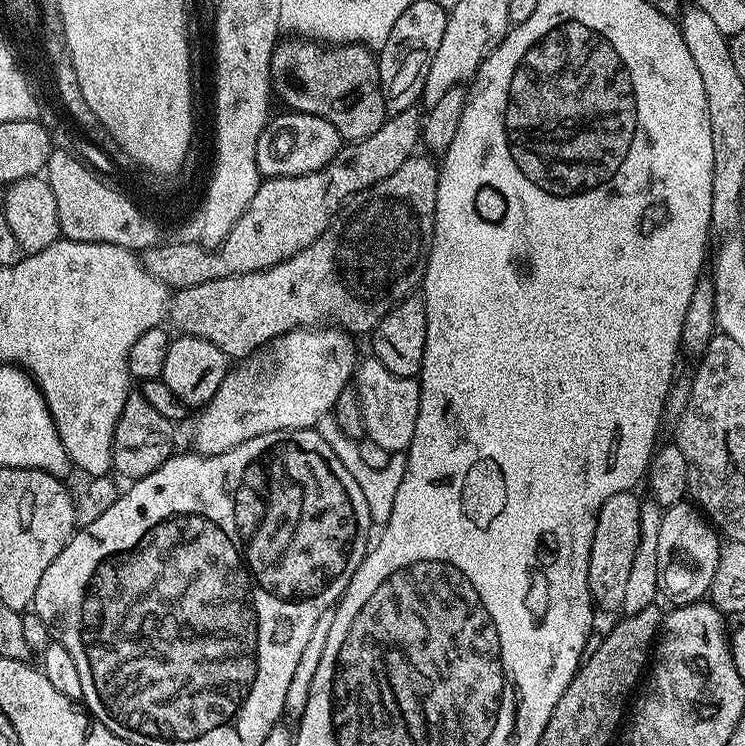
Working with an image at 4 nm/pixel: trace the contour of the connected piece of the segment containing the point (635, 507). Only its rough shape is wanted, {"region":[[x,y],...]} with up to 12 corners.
{"region":[[641,497],[606,498],[590,546],[590,594],[624,607],[640,541]]}

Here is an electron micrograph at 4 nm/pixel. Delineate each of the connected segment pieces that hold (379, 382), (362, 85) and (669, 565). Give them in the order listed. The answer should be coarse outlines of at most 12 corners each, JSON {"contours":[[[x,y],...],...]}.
{"contours":[[[375,358],[357,363],[365,437],[404,452],[420,385]],[[284,38],[275,99],[348,142],[384,125],[373,49]],[[695,503],[670,505],[658,530],[663,595],[703,601],[721,533]]]}

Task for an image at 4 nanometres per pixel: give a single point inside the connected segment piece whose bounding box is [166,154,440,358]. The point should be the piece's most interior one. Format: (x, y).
(373, 255)

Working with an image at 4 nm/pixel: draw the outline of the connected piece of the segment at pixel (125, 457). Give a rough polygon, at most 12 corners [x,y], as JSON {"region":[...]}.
{"region":[[138,390],[114,426],[112,467],[125,481],[174,455],[176,432]]}

